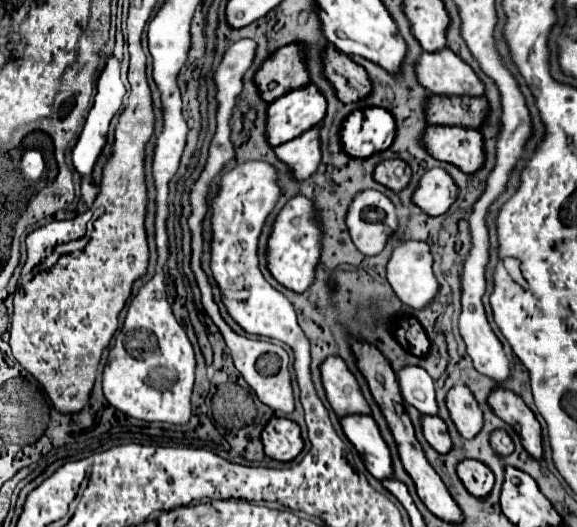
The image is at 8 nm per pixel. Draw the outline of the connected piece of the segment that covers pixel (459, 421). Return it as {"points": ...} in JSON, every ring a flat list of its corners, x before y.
{"points":[[458,383,446,393,446,407,448,407,450,419,454,421,456,431,464,439,472,439,478,435,478,431,482,429,482,423,484,423,482,411,466,385]]}

